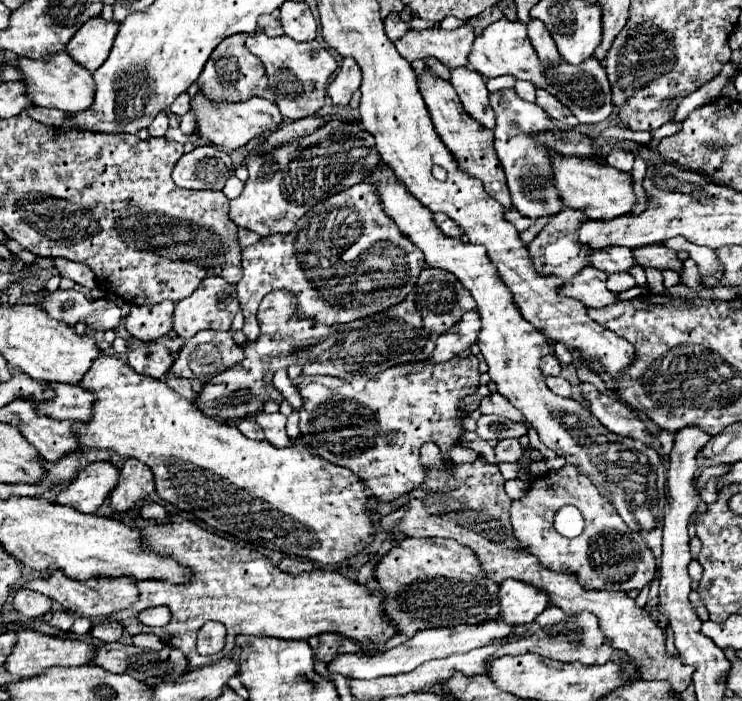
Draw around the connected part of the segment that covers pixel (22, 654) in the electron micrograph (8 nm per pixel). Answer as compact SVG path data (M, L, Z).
M22 628L16 632L18 636L18 644L14 646L12 654L6 660L6 670L14 676L20 678L32 678L32 676L40 676L44 670L52 668L52 666L84 666L90 664L96 650L92 644L82 642L82 640L70 640L70 638L54 638L54 636L44 636L42 632L30 630L30 628Z

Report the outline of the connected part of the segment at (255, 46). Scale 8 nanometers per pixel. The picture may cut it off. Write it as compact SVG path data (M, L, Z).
M252 34L246 40L246 48L264 62L270 90L274 92L276 104L286 118L298 120L312 116L326 104L326 86L332 74L336 72L338 64L334 56L320 46L318 40L292 42L292 38L288 36L268 38L266 34L258 34L258 36Z

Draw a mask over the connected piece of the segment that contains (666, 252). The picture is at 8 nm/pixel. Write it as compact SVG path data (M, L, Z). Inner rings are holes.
M652 244L652 246L642 246L634 250L638 264L656 268L656 270L674 270L674 272L682 272L682 260L676 256L676 250L670 250L666 246L660 244Z

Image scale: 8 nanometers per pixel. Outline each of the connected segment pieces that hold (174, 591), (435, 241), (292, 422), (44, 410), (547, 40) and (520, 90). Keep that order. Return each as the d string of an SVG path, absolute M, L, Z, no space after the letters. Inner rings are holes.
M176 516L172 524L164 526L146 522L140 530L144 532L144 544L148 548L158 554L176 558L194 574L190 582L176 586L170 586L168 582L136 582L136 586L140 586L140 600L136 602L136 608L114 614L112 620L122 622L130 636L154 632L162 642L166 640L166 644L178 646L184 650L184 654L188 654L192 668L208 666L230 654L238 634L308 640L324 632L334 632L358 644L384 644L398 632L396 624L386 618L382 606L386 594L380 588L370 590L330 570L314 570L298 576L284 574L260 552L248 550L212 532L206 532L200 526L194 526L194 522L182 520L180 516ZM154 606L166 606L172 612L168 626L150 628L138 620L138 614L142 610ZM208 620L222 622L228 632L226 646L216 656L200 656L196 652L196 634Z
M378 164L378 168L368 176L368 182L376 186L376 194L380 198L380 204L384 208L384 214L396 222L400 232L418 246L424 256L426 264L430 268L442 268L452 272L466 290L476 300L478 314L482 318L482 330L478 336L480 352L488 364L490 380L496 384L498 392L516 406L526 420L536 428L540 440L554 450L558 456L564 456L566 462L574 464L582 474L586 474L592 484L614 504L622 520L630 526L630 530L636 530L648 546L654 550L656 556L660 556L660 542L662 542L662 526L664 526L664 498L666 498L666 468L662 462L662 456L642 444L634 438L616 436L612 434L612 442L588 442L590 438L604 438L604 426L598 422L598 418L584 408L580 402L570 398L560 398L548 390L544 384L544 376L538 368L540 358L544 358L550 352L550 342L546 336L536 330L524 316L520 314L518 306L514 304L512 292L508 286L500 280L494 264L488 258L488 252L484 246L476 246L470 242L462 242L458 238L448 238L442 234L442 230L434 224L434 214L402 186L402 182L396 178L396 174L388 168ZM564 414L576 414L578 422L572 426L566 426L562 422ZM640 506L652 506L652 530L644 530L640 526Z
M294 410L290 416L288 416L288 424L286 424L286 434L290 440L296 440L300 436L300 430L298 430L298 410Z
M52 386L52 390L56 390L56 402L34 404L38 414L56 420L90 422L96 398L88 390L84 390L82 386Z
M532 18L526 26L528 26L528 38L532 40L532 46L536 48L540 60L548 60L552 66L556 66L560 54L556 50L556 44L552 42L552 36L548 34L544 22Z
M518 80L516 86L514 86L514 92L526 100L526 102L534 102L536 100L536 88L530 84L530 82L524 82L524 80Z

